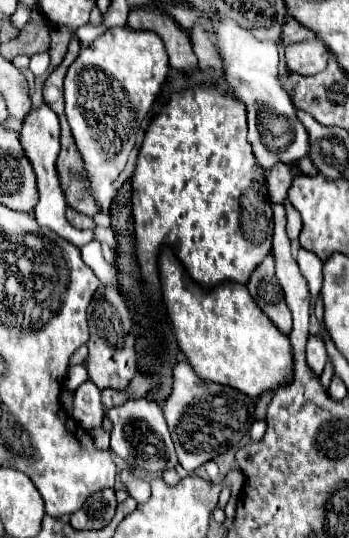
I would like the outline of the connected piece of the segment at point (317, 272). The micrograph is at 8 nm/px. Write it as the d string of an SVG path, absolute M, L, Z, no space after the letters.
M299 249L299 255L297 255L297 261L299 261L299 269L307 281L307 287L309 287L309 293L313 297L319 297L321 293L321 283L323 283L323 277L321 277L321 269L323 269L323 263L319 257L315 257L315 253L307 251L307 249Z

